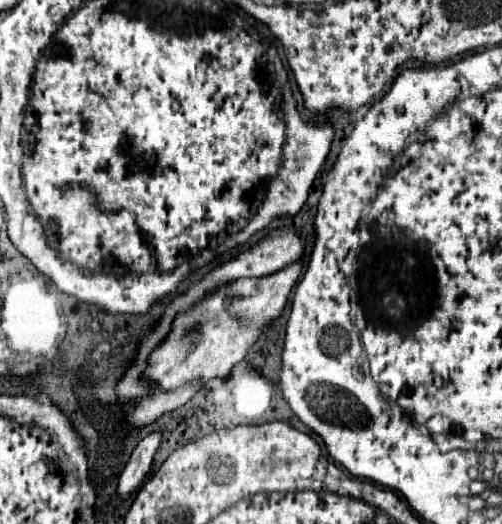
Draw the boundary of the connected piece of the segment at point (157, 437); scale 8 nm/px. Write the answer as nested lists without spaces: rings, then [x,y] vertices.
[[[153,432],[137,444],[137,448],[131,454],[131,460],[127,462],[125,470],[119,476],[119,486],[117,486],[117,498],[119,500],[129,500],[137,492],[139,484],[143,482],[145,474],[151,468],[153,454],[159,448],[159,442],[161,442],[161,434]]]

